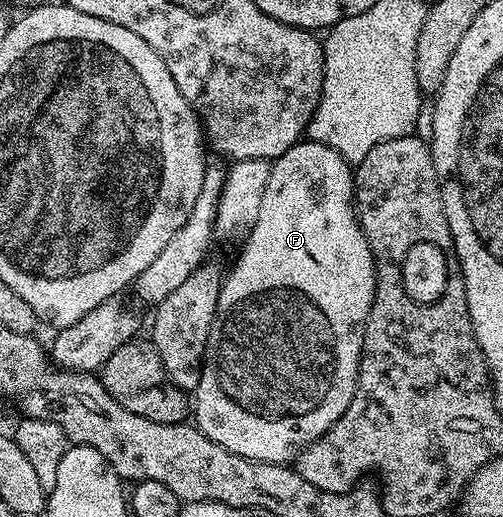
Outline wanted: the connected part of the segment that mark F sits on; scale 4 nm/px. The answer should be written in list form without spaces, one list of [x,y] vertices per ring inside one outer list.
[[[312,142],[292,144],[283,155],[272,161],[257,221],[248,229],[245,238],[245,249],[242,250],[237,265],[230,270],[225,285],[223,283],[220,285],[217,294],[217,313],[205,347],[205,359],[200,367],[199,386],[195,390],[195,416],[197,412],[195,427],[204,436],[211,438],[211,442],[223,446],[231,454],[239,454],[248,460],[285,466],[302,449],[333,429],[333,423],[340,420],[341,415],[345,413],[357,389],[357,371],[361,368],[361,334],[367,314],[373,305],[379,272],[378,269],[373,269],[373,264],[375,265],[373,251],[357,224],[357,213],[353,207],[353,172],[349,161],[325,144]]]

